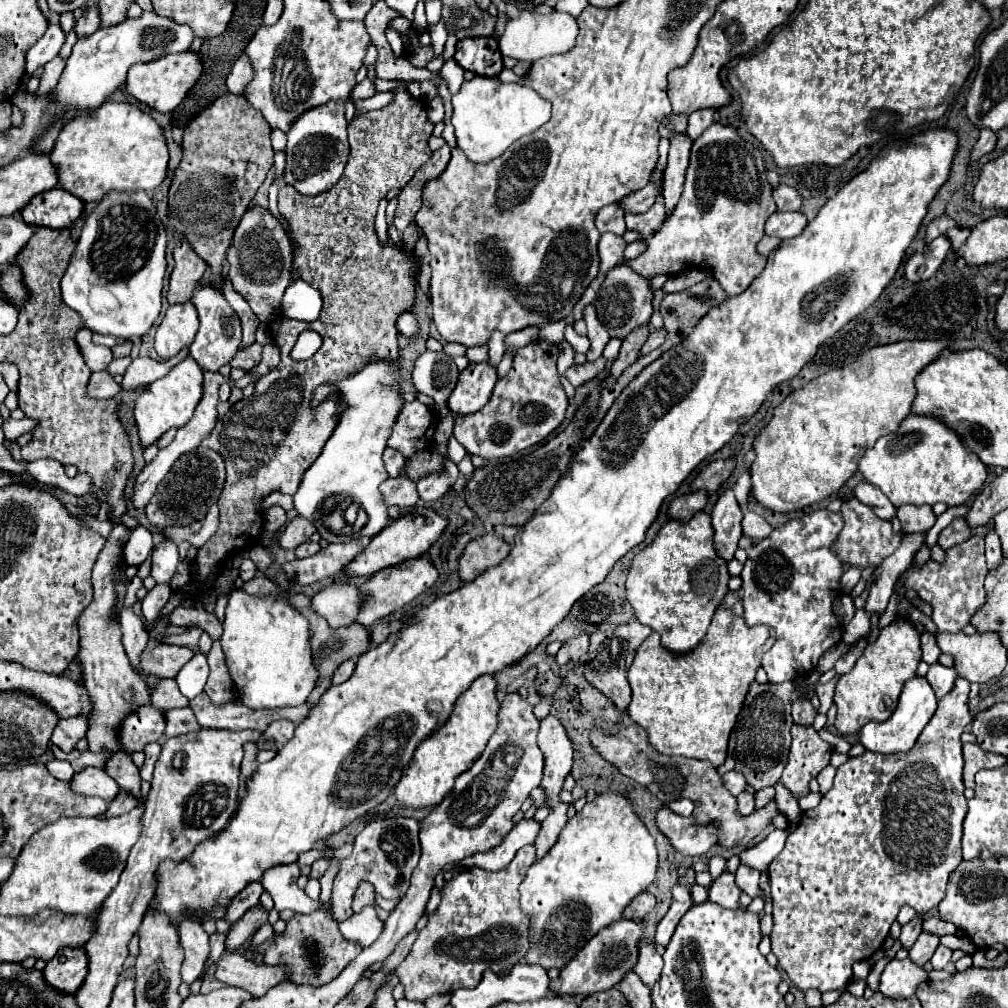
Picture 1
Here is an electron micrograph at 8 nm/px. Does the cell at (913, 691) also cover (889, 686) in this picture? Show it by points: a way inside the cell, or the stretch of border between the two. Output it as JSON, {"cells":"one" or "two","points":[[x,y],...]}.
{"cells":"two","points":[[859,733],[868,722],[886,721],[894,713],[905,683],[916,676],[916,674]]}

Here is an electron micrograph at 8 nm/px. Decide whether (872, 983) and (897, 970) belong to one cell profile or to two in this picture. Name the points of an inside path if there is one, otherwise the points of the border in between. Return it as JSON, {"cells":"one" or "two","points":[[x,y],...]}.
{"cells":"two","points":[[880,992],[879,987],[881,973],[883,973],[883,969],[885,969],[887,963],[889,963],[890,960]]}

